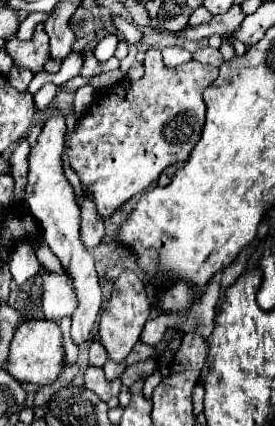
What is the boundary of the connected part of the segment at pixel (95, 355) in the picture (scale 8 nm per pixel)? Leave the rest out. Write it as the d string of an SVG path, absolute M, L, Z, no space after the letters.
M92 340L92 342L88 344L88 354L90 354L90 364L92 364L92 366L98 366L98 368L102 368L104 362L106 362L106 358L108 358L104 346L102 346L98 340Z

